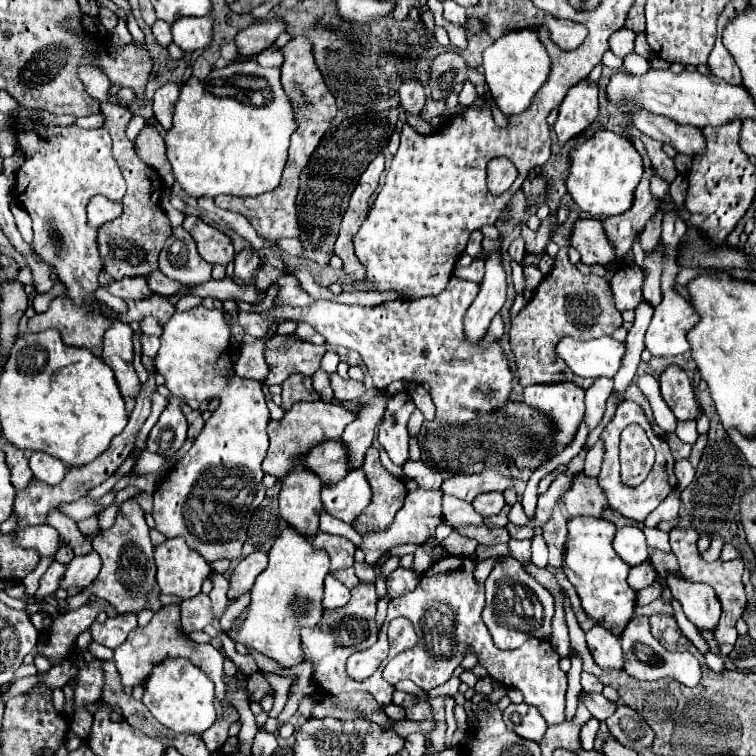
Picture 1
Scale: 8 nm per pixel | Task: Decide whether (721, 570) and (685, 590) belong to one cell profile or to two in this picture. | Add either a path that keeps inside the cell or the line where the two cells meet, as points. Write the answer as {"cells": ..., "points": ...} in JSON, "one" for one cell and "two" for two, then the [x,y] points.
{"cells":"two","points":[[681,576],[688,581],[705,583],[712,587],[718,601],[721,603],[722,610],[719,623],[713,632]]}

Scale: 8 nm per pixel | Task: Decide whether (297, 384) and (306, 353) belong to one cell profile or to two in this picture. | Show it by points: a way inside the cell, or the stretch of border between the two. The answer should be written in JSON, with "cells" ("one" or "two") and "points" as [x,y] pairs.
{"cells":"two","points":[[281,385],[284,381],[286,381],[286,379],[288,379],[288,377],[291,377],[295,374],[302,374],[312,378]]}

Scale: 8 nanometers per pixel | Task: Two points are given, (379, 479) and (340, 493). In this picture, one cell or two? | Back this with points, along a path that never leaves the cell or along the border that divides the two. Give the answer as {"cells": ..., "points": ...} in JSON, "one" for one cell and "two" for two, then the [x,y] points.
{"cells":"two","points":[[351,524],[366,510],[373,497],[372,488],[362,468]]}

